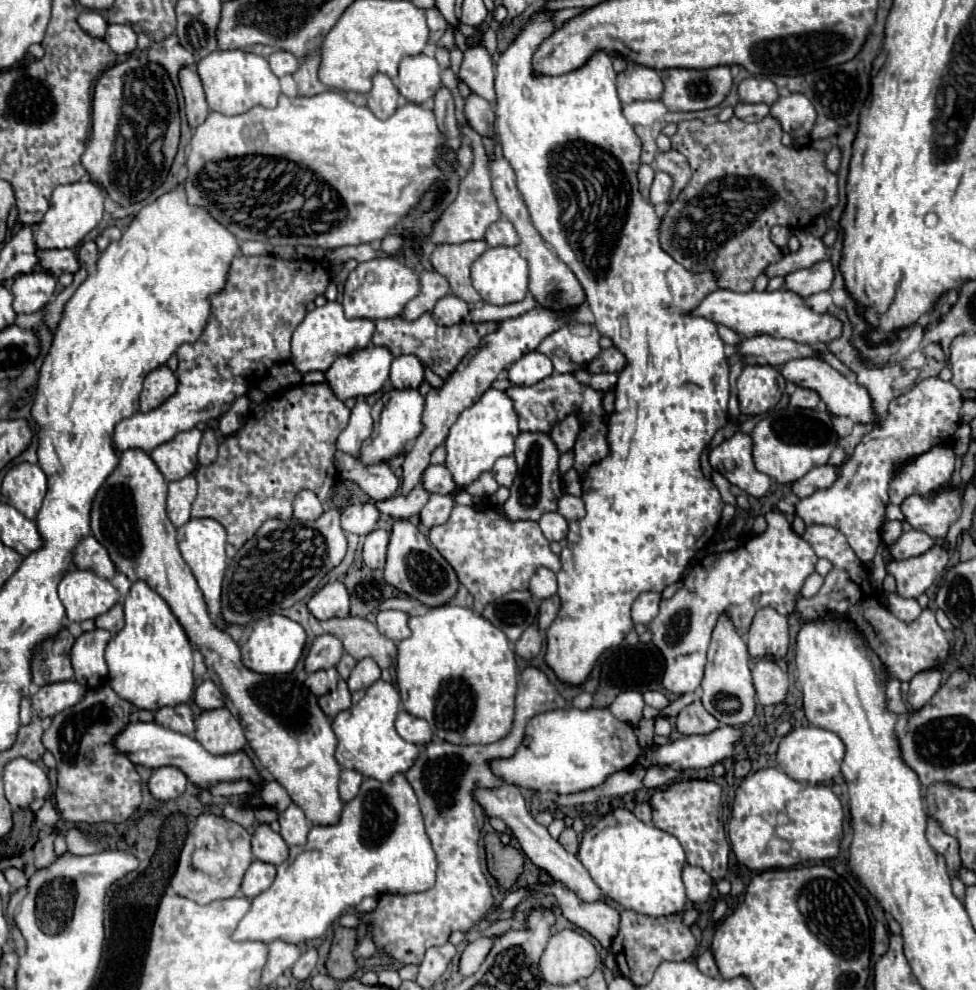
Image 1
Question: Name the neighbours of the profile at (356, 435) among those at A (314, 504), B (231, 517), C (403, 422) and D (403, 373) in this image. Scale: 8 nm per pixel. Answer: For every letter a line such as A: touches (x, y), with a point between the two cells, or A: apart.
A: apart
B: touches (341, 431)
C: touches (370, 434)
D: apart

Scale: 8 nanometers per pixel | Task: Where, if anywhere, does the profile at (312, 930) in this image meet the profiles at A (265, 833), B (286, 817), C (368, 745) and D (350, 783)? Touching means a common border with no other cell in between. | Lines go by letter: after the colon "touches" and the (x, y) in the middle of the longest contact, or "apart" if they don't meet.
A: touches (286, 858)
B: touches (306, 840)
C: touches (387, 781)
D: touches (357, 793)

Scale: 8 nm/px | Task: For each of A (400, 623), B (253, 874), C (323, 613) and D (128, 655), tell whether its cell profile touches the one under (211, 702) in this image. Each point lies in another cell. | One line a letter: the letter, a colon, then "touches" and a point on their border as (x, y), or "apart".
A: apart
B: apart
C: apart
D: touches (193, 691)

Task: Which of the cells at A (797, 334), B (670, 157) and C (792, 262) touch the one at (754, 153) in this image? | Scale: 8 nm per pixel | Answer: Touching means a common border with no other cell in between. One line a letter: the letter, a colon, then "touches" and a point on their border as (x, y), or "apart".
A: touches (734, 290)
B: touches (690, 171)
C: touches (772, 264)

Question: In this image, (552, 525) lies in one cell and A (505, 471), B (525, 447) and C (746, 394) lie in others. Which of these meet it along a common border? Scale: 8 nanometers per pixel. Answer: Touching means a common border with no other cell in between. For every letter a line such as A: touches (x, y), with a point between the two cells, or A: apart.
A: apart
B: touches (546, 513)
C: apart

